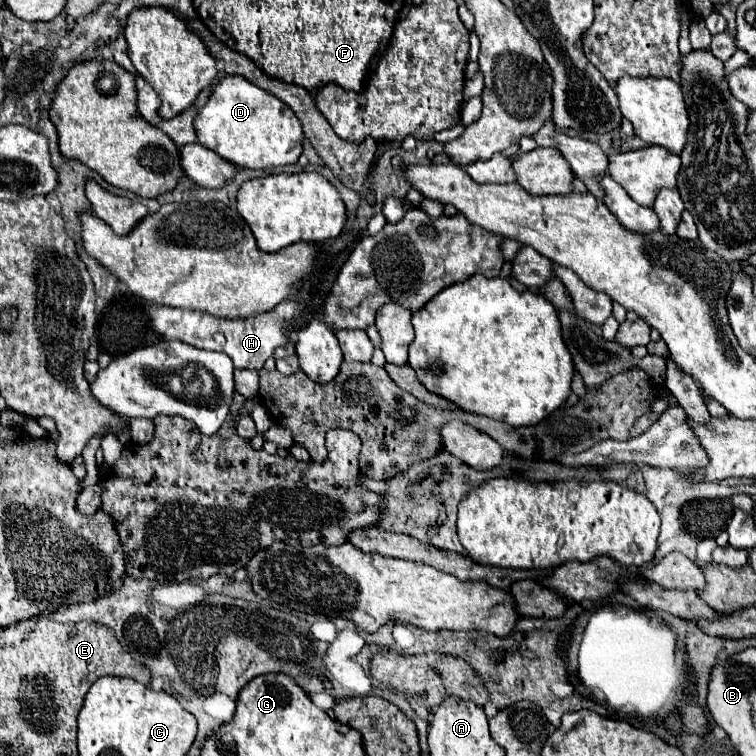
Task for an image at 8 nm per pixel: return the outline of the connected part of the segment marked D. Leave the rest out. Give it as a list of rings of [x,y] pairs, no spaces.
[[[225,76],[213,86],[207,104],[195,116],[197,142],[213,150],[237,168],[271,168],[295,164],[303,148],[303,130],[299,118],[289,106],[269,92],[257,88],[243,76]]]

